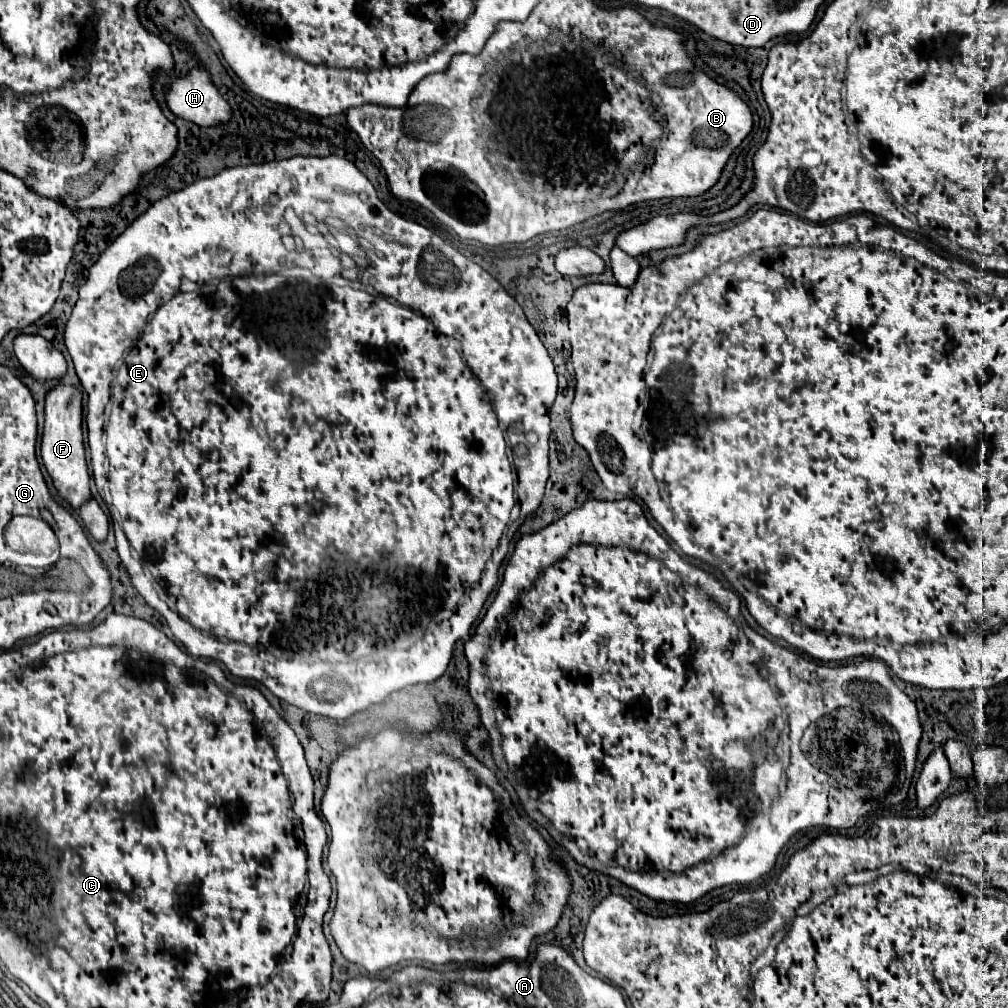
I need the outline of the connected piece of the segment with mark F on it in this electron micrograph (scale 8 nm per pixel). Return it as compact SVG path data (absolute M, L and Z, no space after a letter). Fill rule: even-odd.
M56 385L46 395L46 421L42 431L40 455L50 473L58 495L72 507L80 507L90 495L90 473L86 465L86 451L82 439L82 389L76 385Z

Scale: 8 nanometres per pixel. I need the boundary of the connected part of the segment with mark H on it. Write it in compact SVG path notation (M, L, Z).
M192 69L184 79L176 79L170 87L168 95L168 107L182 119L194 121L196 125L218 125L230 121L230 105L224 101L224 97L218 93L218 89L212 85L210 75L204 69Z

